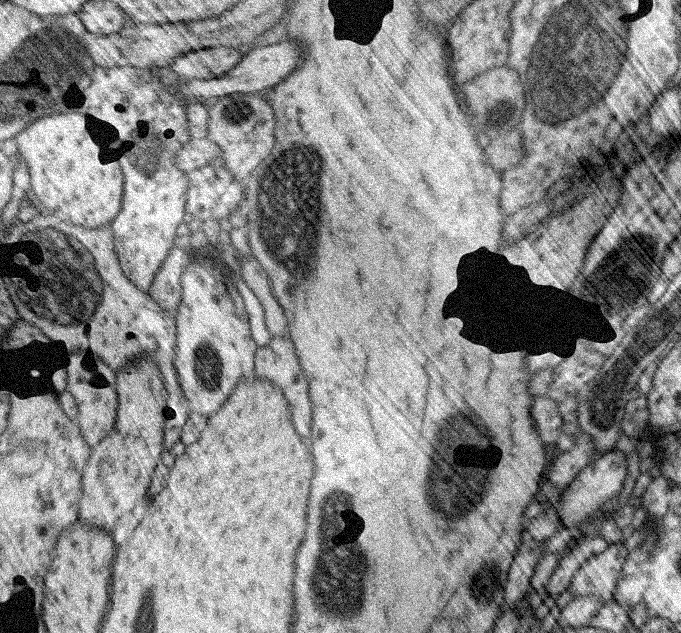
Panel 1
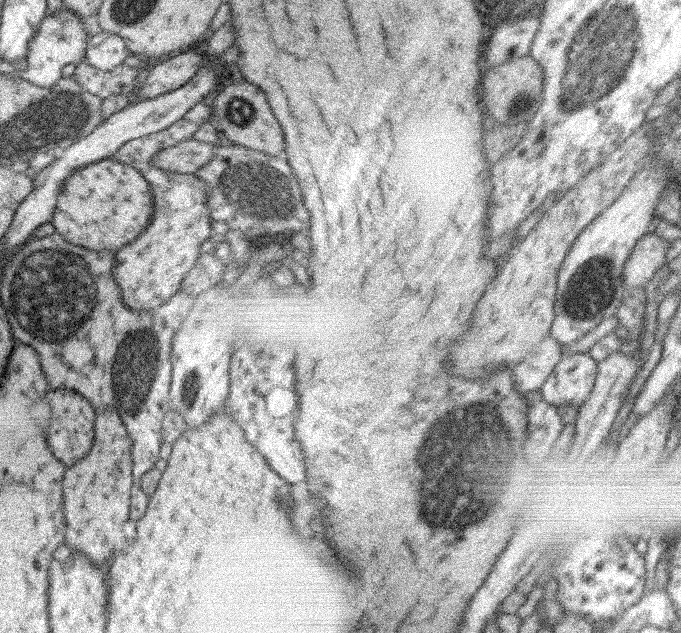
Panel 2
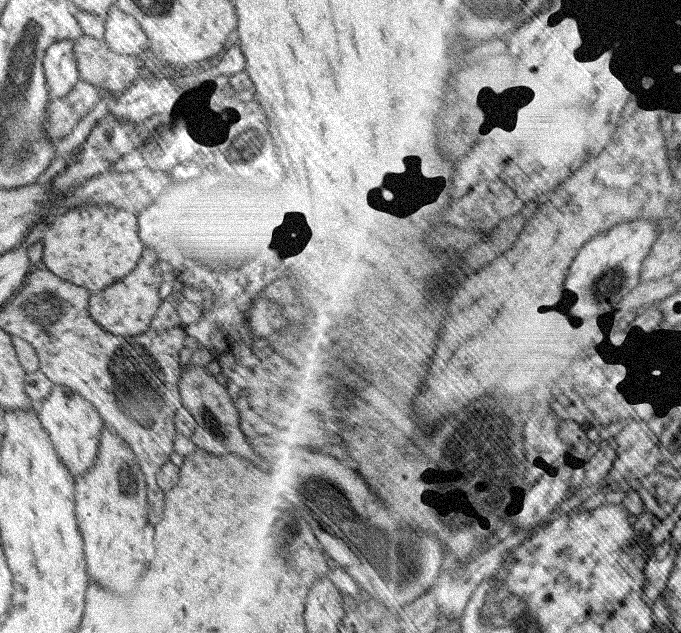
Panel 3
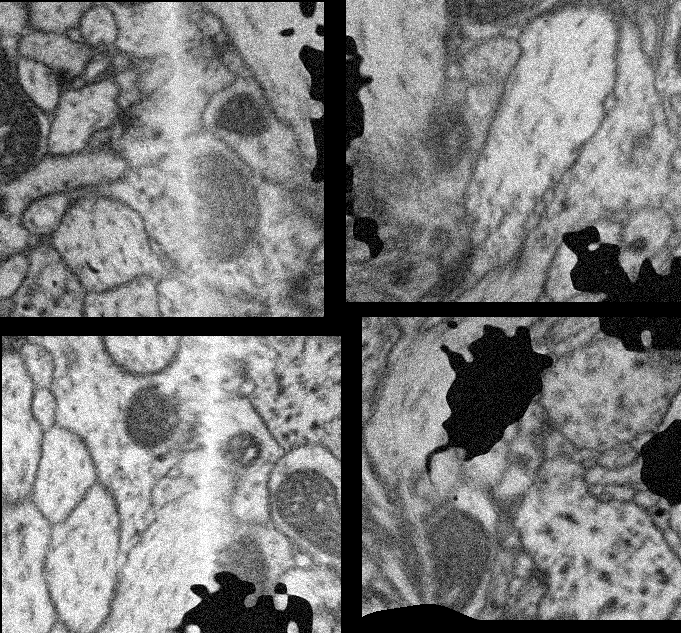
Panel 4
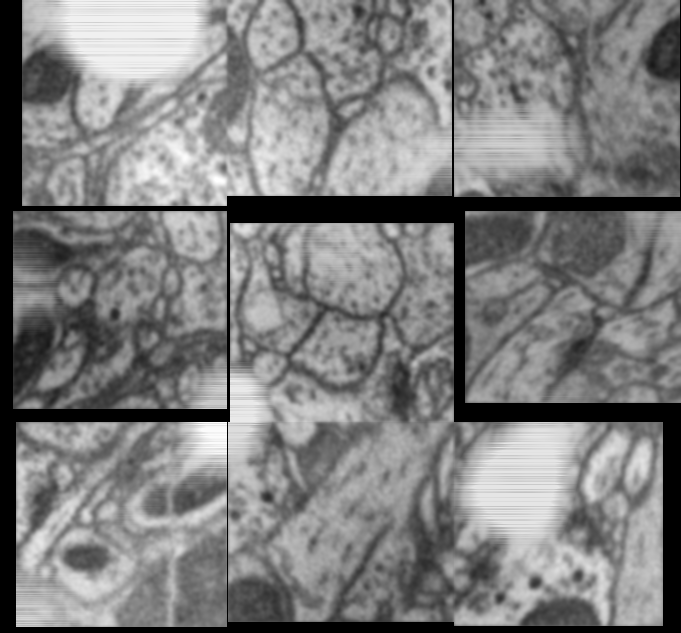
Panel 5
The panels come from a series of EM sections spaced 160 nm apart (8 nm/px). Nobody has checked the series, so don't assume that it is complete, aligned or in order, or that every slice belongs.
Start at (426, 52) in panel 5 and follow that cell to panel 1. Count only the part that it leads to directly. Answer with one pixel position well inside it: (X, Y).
(214, 336)

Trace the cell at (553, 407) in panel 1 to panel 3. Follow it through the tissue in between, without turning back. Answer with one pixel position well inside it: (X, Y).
(541, 427)

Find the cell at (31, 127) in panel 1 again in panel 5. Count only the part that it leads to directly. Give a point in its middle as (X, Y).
(351, 267)

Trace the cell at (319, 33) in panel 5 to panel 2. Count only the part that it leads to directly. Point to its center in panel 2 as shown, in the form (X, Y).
(60, 298)

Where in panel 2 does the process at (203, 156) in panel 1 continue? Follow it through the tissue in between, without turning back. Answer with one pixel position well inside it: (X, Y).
(186, 158)

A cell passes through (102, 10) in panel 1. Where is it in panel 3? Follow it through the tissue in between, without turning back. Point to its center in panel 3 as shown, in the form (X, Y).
(123, 33)

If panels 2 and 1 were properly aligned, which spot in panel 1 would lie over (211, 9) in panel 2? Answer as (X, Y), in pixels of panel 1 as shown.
(229, 18)

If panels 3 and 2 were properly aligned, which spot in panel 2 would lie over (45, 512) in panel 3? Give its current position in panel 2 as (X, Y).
(25, 509)

